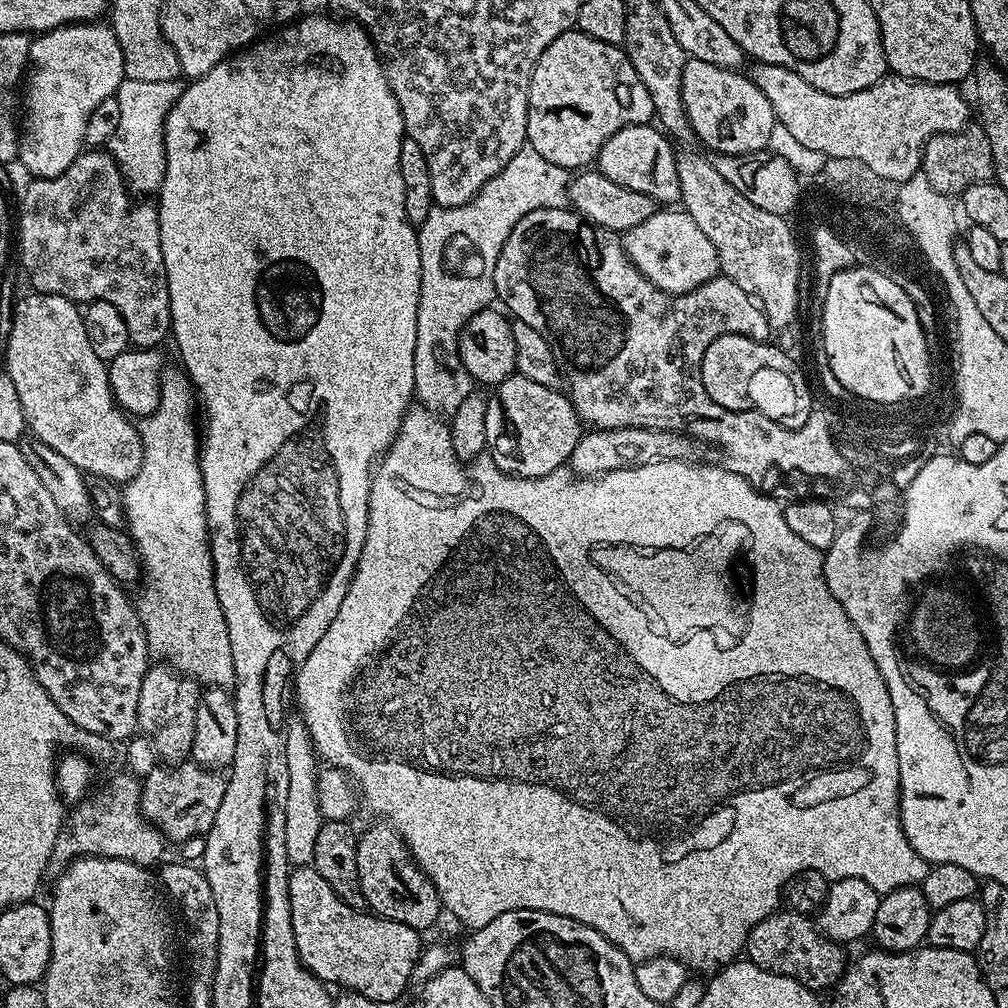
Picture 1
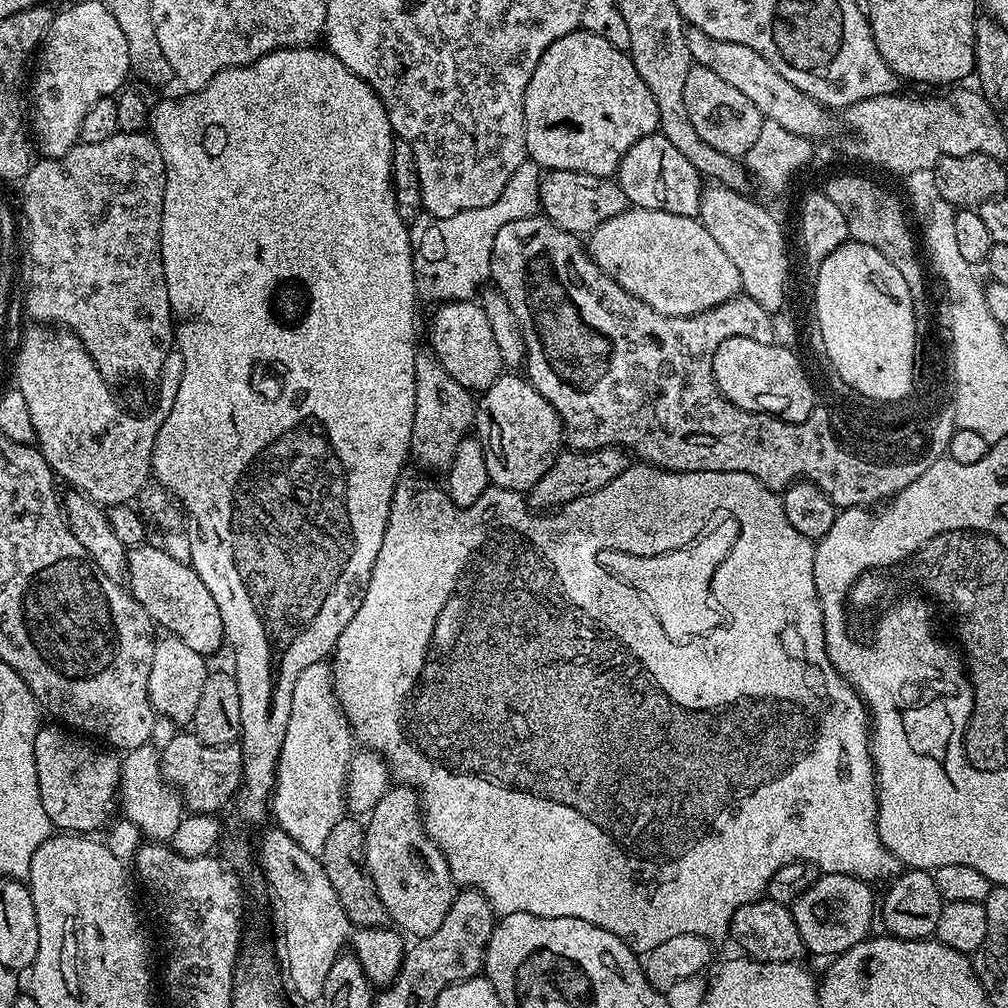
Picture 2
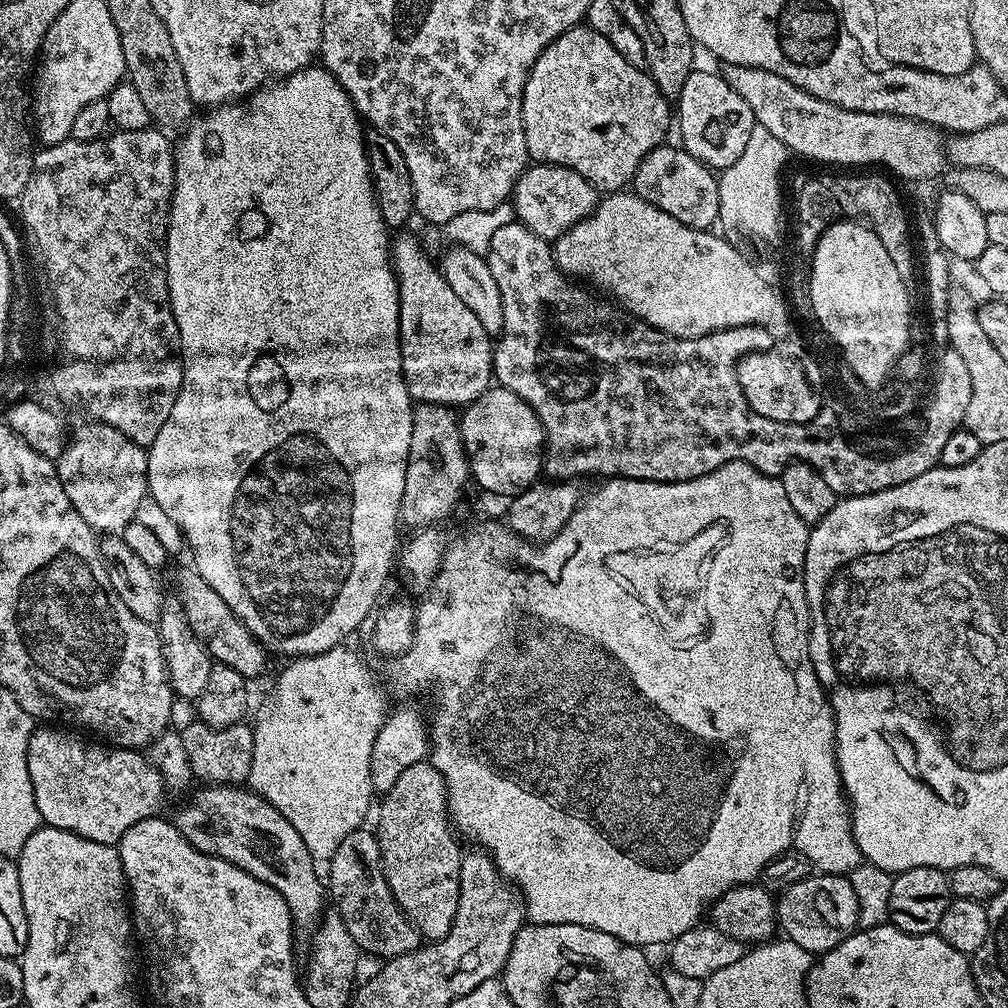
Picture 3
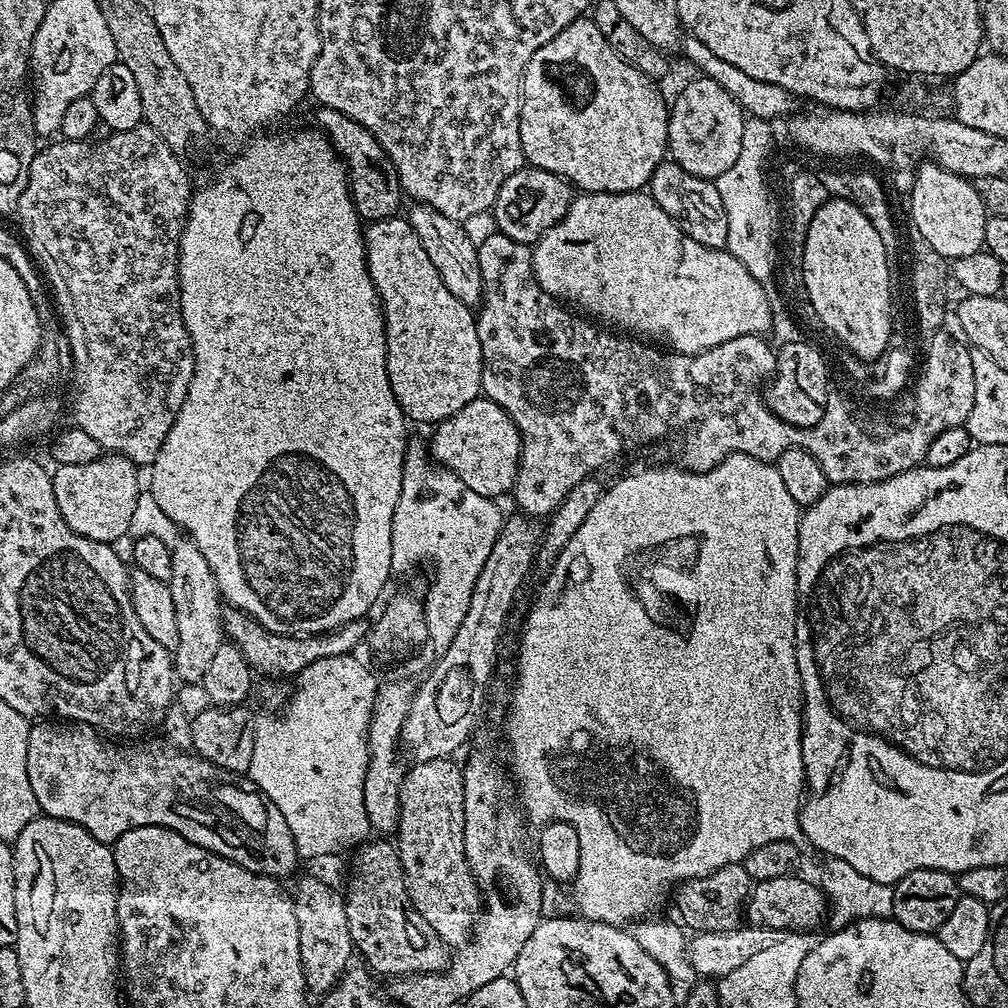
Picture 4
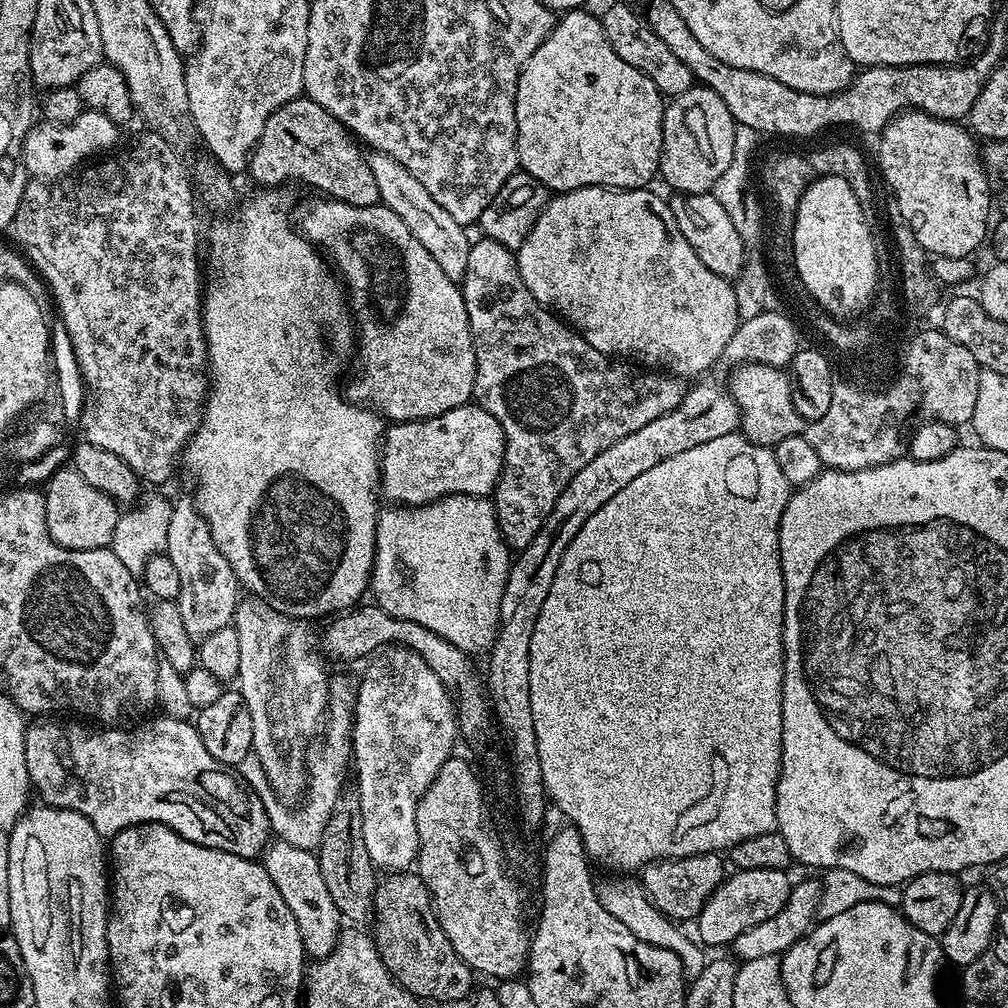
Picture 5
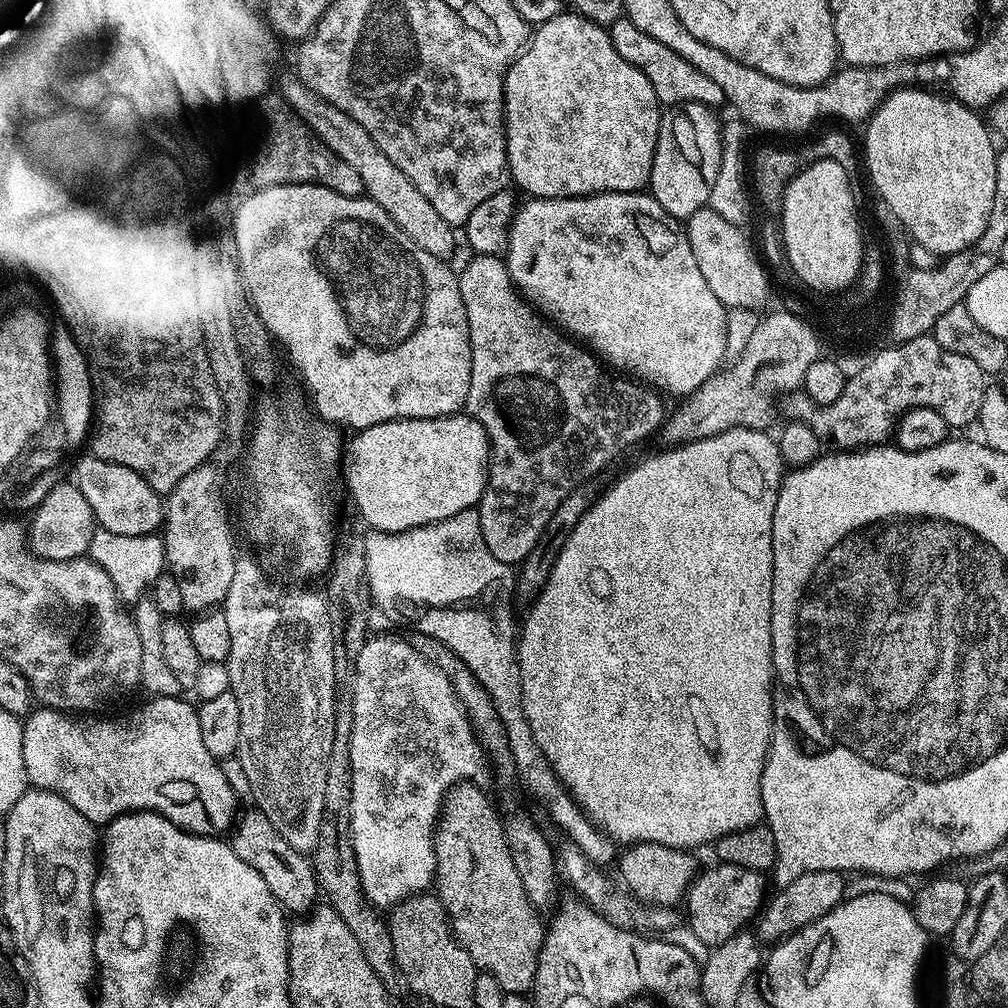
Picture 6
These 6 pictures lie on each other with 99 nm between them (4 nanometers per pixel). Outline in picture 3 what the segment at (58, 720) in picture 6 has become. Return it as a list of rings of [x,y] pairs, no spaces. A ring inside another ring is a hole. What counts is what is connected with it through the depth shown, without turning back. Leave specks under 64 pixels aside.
[[[40,726],[32,733],[28,743],[28,769],[40,819],[49,828],[61,828],[94,842],[119,845],[120,836],[126,834],[126,830],[130,830],[134,822],[150,818],[161,811],[159,808],[163,806],[166,795],[164,778],[143,751],[108,747],[103,743],[87,744],[82,737],[75,734],[80,735],[60,726]],[[200,786],[200,789],[184,804],[184,809],[174,816],[176,829],[187,838],[200,852],[211,856],[220,856],[226,862],[237,864],[254,878],[269,884],[282,898],[286,898],[286,906],[290,906],[292,926],[297,933],[311,934],[316,931],[326,911],[326,888],[322,876],[316,873],[317,861],[306,850],[306,842],[302,842],[298,830],[286,822],[284,815],[270,802],[244,786]]]

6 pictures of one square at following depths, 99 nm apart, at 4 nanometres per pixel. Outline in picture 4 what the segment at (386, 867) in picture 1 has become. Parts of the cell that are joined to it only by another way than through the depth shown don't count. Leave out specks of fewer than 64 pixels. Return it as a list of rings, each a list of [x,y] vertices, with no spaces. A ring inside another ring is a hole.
[[[455,759],[422,760],[413,763],[404,773],[400,787],[400,813],[396,819],[394,843],[400,853],[404,881],[412,899],[412,905],[434,926],[438,938],[449,949],[461,948],[472,938],[476,921],[482,911],[482,893],[476,885],[474,874],[466,862],[464,849],[464,774]]]

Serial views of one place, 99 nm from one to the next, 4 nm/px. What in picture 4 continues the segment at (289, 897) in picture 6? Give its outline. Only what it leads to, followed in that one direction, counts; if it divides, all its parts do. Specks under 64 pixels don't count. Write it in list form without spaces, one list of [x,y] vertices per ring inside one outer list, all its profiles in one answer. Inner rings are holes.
[[[304,876],[296,884],[292,905],[298,918],[298,950],[304,987],[312,994],[326,994],[341,980],[353,963],[354,949],[350,926],[346,926],[344,897],[339,891],[336,893],[326,881],[319,880],[316,876]]]

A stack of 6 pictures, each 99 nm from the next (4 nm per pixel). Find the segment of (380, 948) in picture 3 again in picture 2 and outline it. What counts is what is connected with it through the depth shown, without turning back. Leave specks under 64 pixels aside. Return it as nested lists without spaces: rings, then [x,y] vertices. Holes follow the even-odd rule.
[[[342,819],[334,830],[330,830],[318,859],[326,870],[326,878],[330,878],[330,886],[334,886],[334,894],[338,894],[338,902],[342,902],[342,910],[346,910],[346,918],[350,918],[350,922],[358,928],[378,928],[385,923],[386,913],[382,898],[378,898],[378,890],[374,890],[374,882],[364,867],[365,825],[356,820],[359,819]]]

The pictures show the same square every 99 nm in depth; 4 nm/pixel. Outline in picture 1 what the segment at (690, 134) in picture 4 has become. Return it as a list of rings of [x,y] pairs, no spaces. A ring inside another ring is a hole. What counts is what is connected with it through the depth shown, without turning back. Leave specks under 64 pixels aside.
[[[685,59],[682,70],[682,102],[688,115],[690,126],[696,132],[697,141],[709,148],[712,154],[746,154],[763,152],[768,147],[770,130],[777,124],[774,110],[766,95],[749,79],[743,71],[710,66],[710,62]]]

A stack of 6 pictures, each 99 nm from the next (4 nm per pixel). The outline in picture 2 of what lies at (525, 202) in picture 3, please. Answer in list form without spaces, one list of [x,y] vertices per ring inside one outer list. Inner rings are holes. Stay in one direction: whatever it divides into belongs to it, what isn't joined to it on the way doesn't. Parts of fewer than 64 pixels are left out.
[[[574,170],[549,171],[540,182],[540,206],[554,226],[567,232],[590,234],[602,222],[628,211],[626,194],[615,179]]]

